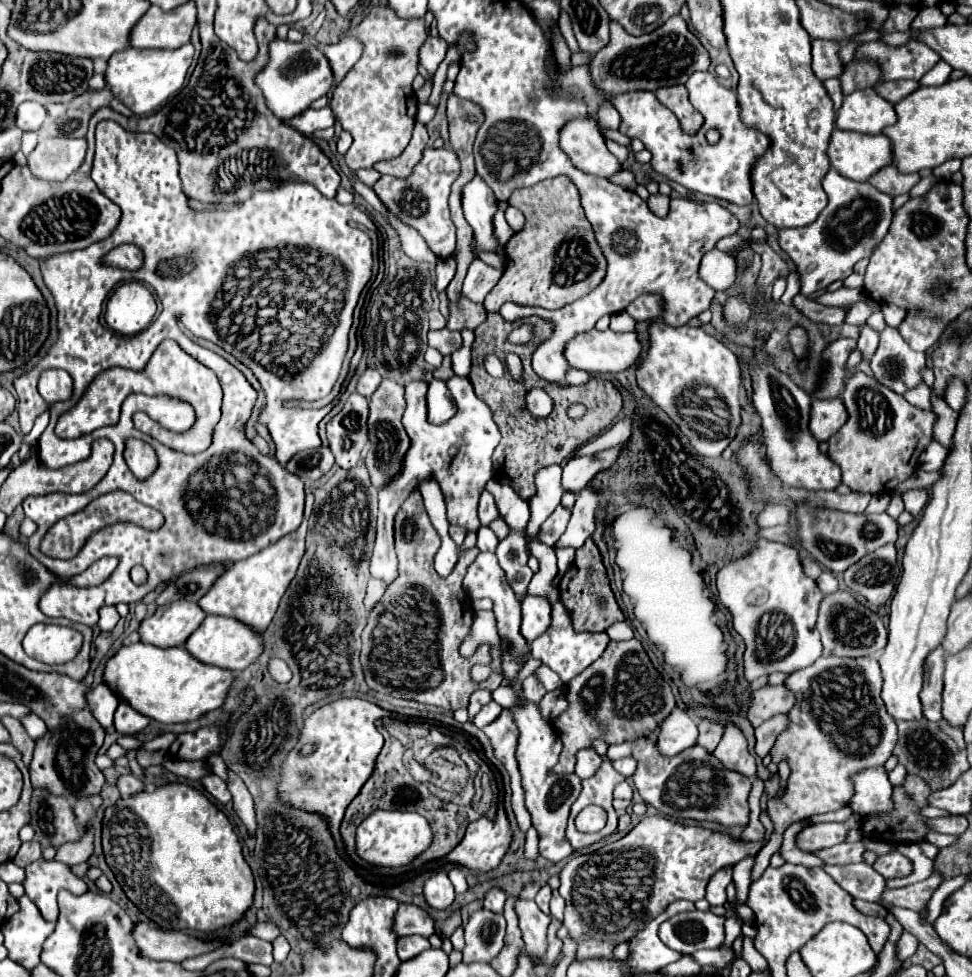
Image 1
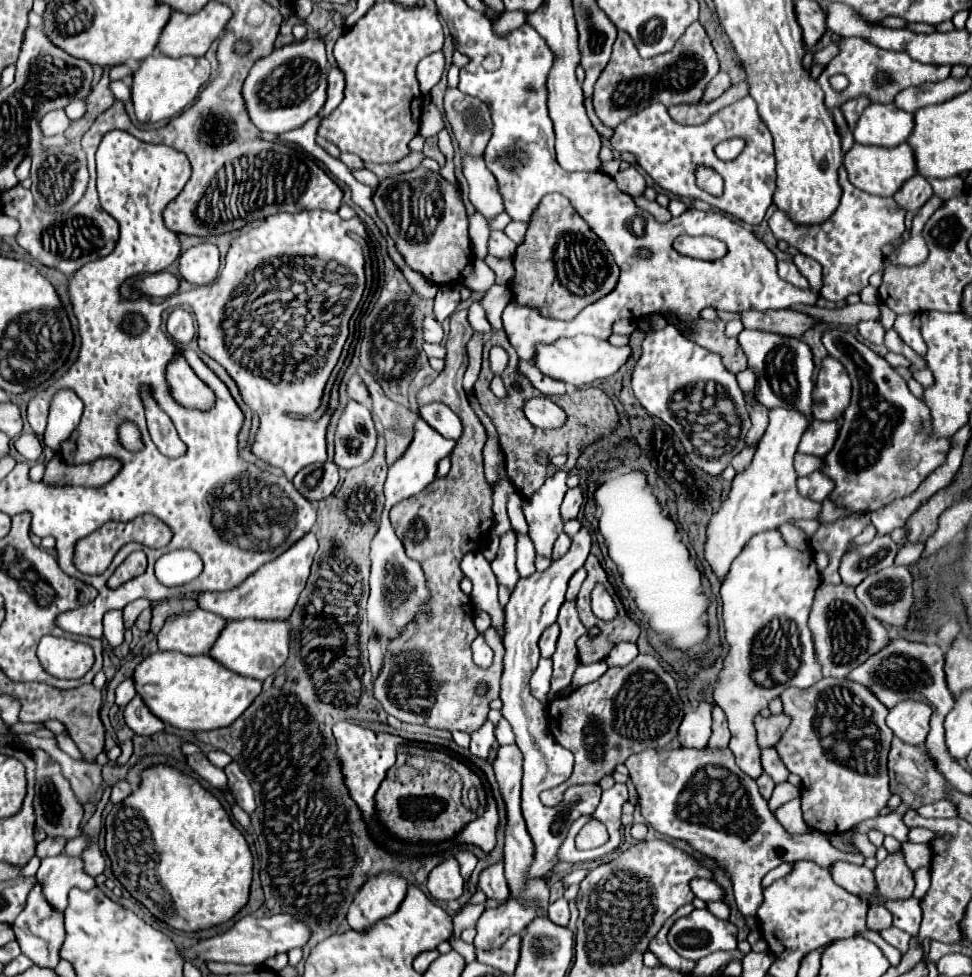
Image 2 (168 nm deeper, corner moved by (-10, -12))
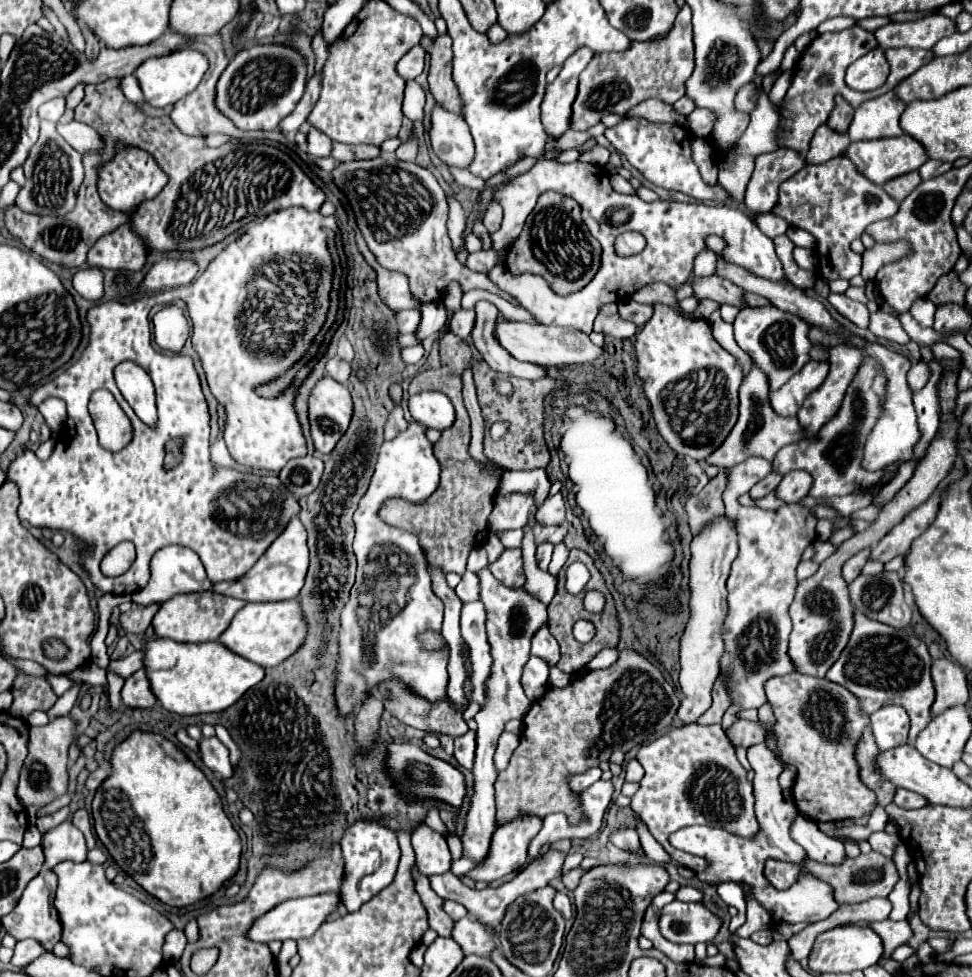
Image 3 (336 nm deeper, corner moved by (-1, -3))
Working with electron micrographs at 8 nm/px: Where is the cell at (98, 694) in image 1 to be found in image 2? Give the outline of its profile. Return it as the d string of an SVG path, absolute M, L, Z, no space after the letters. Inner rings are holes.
M127 678L127 680L123 680L123 682L117 686L117 690L115 690L115 704L125 706L125 704L129 704L129 700L131 700L135 694L137 694L137 692L135 692L135 682L133 682L133 678Z

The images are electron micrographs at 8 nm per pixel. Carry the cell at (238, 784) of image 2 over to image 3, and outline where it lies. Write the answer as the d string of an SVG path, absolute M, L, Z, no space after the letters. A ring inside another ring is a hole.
M218 737L200 741L200 757L208 769L218 773L224 779L234 777L234 767L228 759L228 749L218 741Z

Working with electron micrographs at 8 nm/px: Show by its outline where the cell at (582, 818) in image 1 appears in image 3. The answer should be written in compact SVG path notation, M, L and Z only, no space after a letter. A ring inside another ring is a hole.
M622 649L618 661L612 663L608 669L588 671L582 677L574 679L568 687L548 687L546 693L532 703L530 711L524 717L524 745L518 745L508 769L502 771L496 779L498 825L512 821L520 811L528 811L538 817L562 811L568 815L570 823L580 823L580 819L584 819L584 815L580 815L580 797L568 787L568 779L572 775L588 771L590 767L596 767L600 761L608 761L612 751L616 749L628 753L632 747L660 735L672 723L678 705L680 701L676 697L676 691L664 679L662 671L634 649Z

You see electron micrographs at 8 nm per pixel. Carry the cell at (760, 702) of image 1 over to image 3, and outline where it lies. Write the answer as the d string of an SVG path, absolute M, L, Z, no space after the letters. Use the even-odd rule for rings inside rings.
M740 719L738 723L734 723L728 729L728 739L732 741L732 745L742 745L742 747L750 747L756 743L762 743L766 737L766 729L762 721L746 721Z

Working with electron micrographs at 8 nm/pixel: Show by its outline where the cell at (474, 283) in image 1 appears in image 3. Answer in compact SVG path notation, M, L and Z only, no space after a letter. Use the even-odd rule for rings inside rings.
M460 309L452 315L452 321L450 321L450 329L462 337L462 339L470 339L470 333L472 333L472 323L476 321L476 311L474 309Z

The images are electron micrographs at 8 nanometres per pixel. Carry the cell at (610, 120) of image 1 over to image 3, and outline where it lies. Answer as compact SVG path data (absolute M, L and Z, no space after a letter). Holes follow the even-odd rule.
M684 5L676 17L674 29L664 39L650 43L630 43L628 51L596 53L592 57L580 75L578 97L572 105L572 129L586 131L608 113L626 115L632 107L650 97L662 99L664 103L676 103L680 97L684 97L684 83L690 79L692 67L692 11L688 5ZM666 73L672 73L672 79L666 79Z

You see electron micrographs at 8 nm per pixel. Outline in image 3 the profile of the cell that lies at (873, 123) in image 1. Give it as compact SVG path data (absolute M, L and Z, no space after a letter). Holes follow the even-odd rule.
M892 91L880 95L876 99L864 101L856 111L854 119L848 127L848 135L852 141L866 139L882 139L882 137L898 137L904 131L898 125L898 119L904 111L906 103L898 99Z

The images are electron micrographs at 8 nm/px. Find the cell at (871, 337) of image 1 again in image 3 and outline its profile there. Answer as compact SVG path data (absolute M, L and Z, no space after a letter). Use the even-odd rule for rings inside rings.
M830 293L828 301L832 303L832 307L844 315L846 319L850 319L854 325L858 325L860 329L868 329L868 319L870 319L870 313L866 309L866 305L858 303L858 301L852 301L848 299L846 295L834 295Z

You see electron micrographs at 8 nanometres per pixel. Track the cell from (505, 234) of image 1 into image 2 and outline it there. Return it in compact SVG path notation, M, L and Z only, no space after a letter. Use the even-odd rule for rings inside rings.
M491 232L489 242L487 242L487 250L491 256L497 258L513 258L517 244L513 240L509 240L503 232Z

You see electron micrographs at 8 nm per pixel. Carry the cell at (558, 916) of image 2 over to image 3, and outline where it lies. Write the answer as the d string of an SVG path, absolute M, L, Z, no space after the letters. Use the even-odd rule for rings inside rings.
M558 893L556 899L554 899L554 905L556 905L556 911L560 911L564 919L568 919L572 915L572 903L570 903L570 897L568 895Z

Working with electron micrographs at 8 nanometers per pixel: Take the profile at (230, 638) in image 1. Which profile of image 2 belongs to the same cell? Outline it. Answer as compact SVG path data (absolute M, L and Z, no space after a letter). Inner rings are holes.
M233 620L225 626L225 632L217 638L217 644L211 648L211 656L225 664L225 668L249 676L265 680L267 676L275 674L289 656L289 644L291 644L291 622L289 620Z

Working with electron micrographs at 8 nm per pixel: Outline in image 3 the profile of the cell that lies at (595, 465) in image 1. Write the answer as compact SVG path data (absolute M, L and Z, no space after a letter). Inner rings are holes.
M556 493L556 495L548 497L544 501L544 505L538 507L536 521L542 523L542 525L564 525L566 523L564 513L566 513L564 497L562 497L562 493Z

